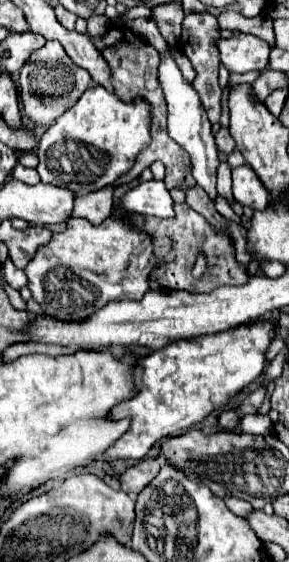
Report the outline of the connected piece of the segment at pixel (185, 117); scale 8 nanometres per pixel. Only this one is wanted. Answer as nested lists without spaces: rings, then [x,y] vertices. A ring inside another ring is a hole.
[[[167,47],[167,53],[161,57],[157,79],[159,79],[159,85],[161,85],[163,95],[165,95],[165,103],[167,103],[167,131],[169,131],[169,137],[185,149],[185,153],[191,159],[193,179],[197,181],[197,185],[201,189],[205,189],[209,199],[215,201],[217,199],[215,179],[217,179],[217,167],[219,167],[219,155],[217,155],[217,147],[215,147],[215,141],[213,141],[211,123],[205,115],[205,109],[199,101],[197,91],[193,89],[193,85],[189,81],[185,81],[185,77],[181,75],[181,69],[177,67],[177,63],[173,59],[173,47]]]

